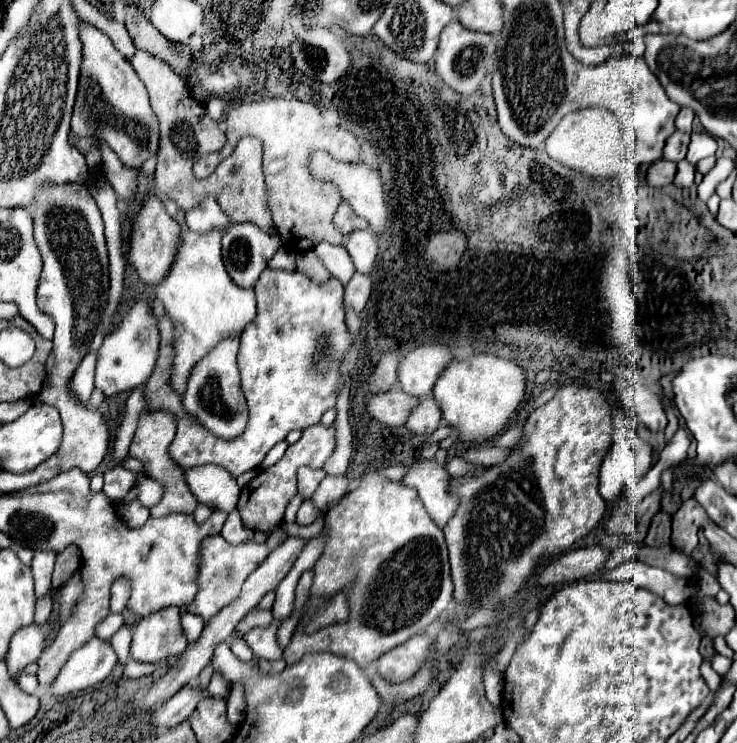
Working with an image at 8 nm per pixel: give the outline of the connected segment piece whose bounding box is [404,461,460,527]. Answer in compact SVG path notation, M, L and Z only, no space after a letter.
M414 461L404 477L404 483L416 487L418 497L426 505L434 523L438 527L446 527L460 503L460 499L450 491L450 473L432 461Z

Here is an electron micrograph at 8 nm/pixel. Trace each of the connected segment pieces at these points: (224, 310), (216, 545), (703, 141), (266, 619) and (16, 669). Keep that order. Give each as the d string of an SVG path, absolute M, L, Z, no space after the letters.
M184 231L182 243L176 253L176 263L170 275L154 287L156 297L164 303L166 315L174 323L174 361L170 369L170 387L180 397L186 391L188 377L196 363L206 357L220 341L240 335L256 317L256 295L238 287L226 273L220 255L220 231L208 233L208 237Z
M276 527L264 543L256 543L250 539L240 545L230 545L228 541L224 541L222 535L206 537L202 541L202 555L200 555L200 573L198 573L200 591L196 599L188 605L188 611L202 615L204 621L210 621L224 605L228 605L228 601L234 601L238 597L246 577L264 561L264 557L268 557L268 553L272 553L272 549L276 549L276 545L280 545L280 541L286 541L286 537L288 533L282 527Z
M704 131L692 133L692 141L690 141L690 147L688 147L686 159L688 159L692 165L696 165L700 159L710 157L710 155L714 155L714 153L712 153L712 137L710 137L708 133L704 133Z
M256 607L252 609L252 613L248 613L248 617L244 617L244 621L240 621L240 625L236 627L236 631L240 631L241 635L244 635L246 631L250 631L252 627L264 627L264 625L270 625L272 621L271 610L261 610Z
M32 623L28 627L20 627L12 635L10 649L6 655L6 667L8 667L12 681L18 681L22 669L28 663L38 661L40 653L44 651L44 641L46 641L48 633L50 633L50 623L46 623L44 627Z

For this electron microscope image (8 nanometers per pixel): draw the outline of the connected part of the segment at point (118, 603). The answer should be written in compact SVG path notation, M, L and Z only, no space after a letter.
M118 579L112 585L112 601L110 601L110 611L112 613L122 613L126 607L126 601L130 597L130 583L126 579Z

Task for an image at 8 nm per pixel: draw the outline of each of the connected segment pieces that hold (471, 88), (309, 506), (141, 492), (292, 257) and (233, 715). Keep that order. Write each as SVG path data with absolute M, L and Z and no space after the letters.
M458 19L450 21L448 27L444 27L442 35L440 35L440 45L436 51L436 71L440 73L440 77L458 93L462 95L470 95L478 89L480 81L484 79L490 63L494 59L494 43L492 43L492 35L488 33L478 33L478 31L468 31L466 27L462 27L462 23Z
M306 499L306 501L302 503L302 507L300 507L300 511L298 511L296 523L300 523L300 525L310 525L318 515L320 515L320 509L314 507L314 503Z
M138 475L136 487L138 487L138 501L144 503L146 507L152 507L152 505L156 505L162 499L164 485L160 485L158 481L152 481L150 477Z
M280 247L278 253L272 257L272 261L268 263L268 267L276 267L276 269L282 267L286 271L294 271L296 269L296 253Z
M232 685L230 695L228 695L228 699L226 699L226 707L228 707L228 721L230 721L232 725L238 725L240 719L242 719L244 709L246 709L246 701L244 701L242 687L240 687L240 685Z

